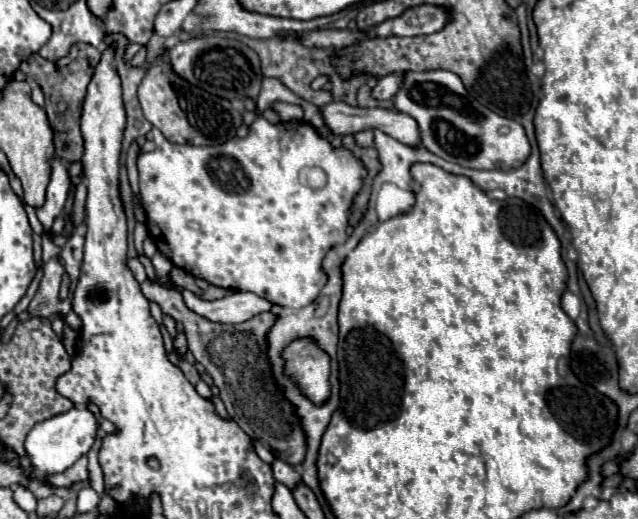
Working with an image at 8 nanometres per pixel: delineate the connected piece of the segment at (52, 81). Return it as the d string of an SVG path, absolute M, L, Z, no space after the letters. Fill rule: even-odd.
M74 44L68 52L68 56L60 58L60 62L48 62L38 54L32 54L26 62L22 62L20 70L30 78L36 80L46 96L44 110L48 114L50 126L56 132L54 144L56 144L56 156L66 162L78 162L82 158L82 134L80 134L80 114L82 114L82 102L86 96L86 86L94 74L94 68L100 60L100 50L96 50L90 44Z

